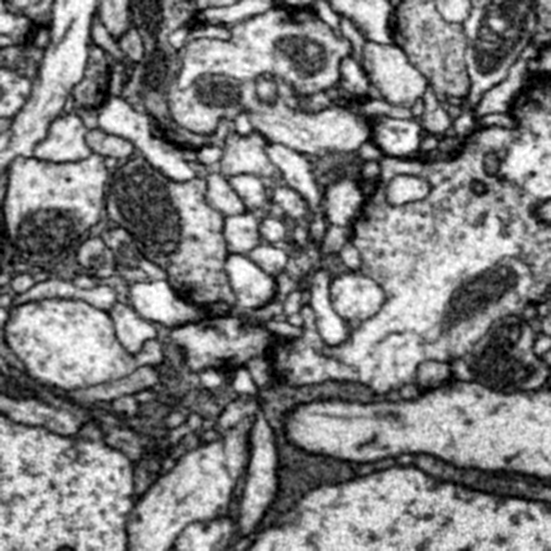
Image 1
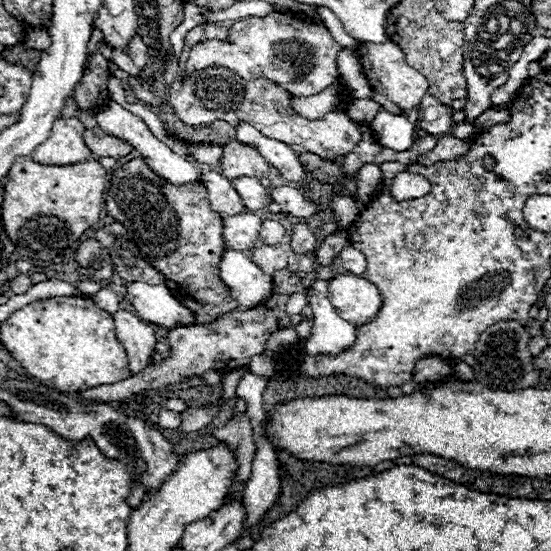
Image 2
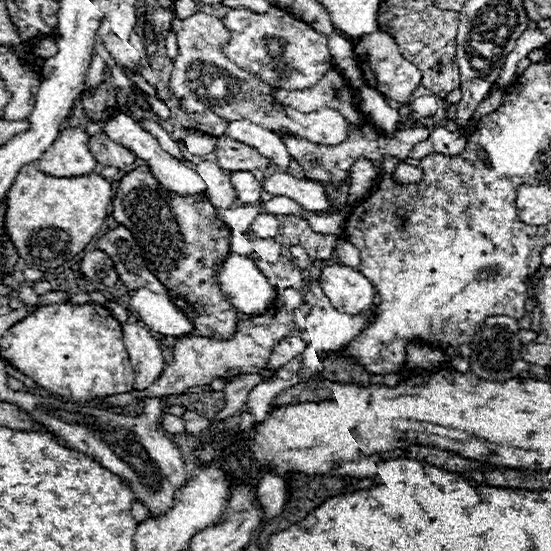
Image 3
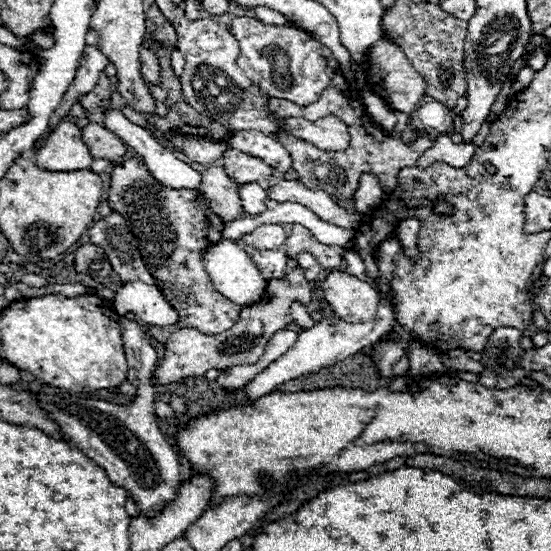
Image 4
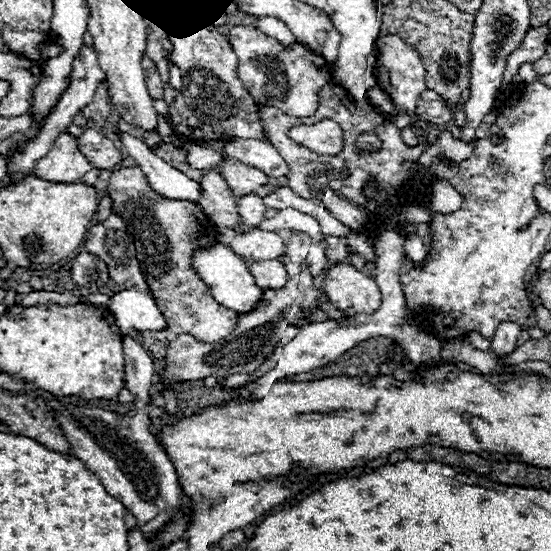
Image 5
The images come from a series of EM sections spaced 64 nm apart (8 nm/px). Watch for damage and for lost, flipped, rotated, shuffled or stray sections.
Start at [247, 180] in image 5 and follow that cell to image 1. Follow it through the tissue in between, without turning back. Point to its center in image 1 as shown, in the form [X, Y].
[244, 155]

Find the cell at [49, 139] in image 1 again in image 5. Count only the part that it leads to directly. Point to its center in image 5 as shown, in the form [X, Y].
[64, 164]

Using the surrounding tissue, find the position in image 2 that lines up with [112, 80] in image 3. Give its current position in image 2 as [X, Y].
[106, 71]

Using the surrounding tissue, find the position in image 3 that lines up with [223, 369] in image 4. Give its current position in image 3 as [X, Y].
[229, 378]

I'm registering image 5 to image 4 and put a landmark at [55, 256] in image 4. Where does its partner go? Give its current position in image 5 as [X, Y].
[53, 264]

